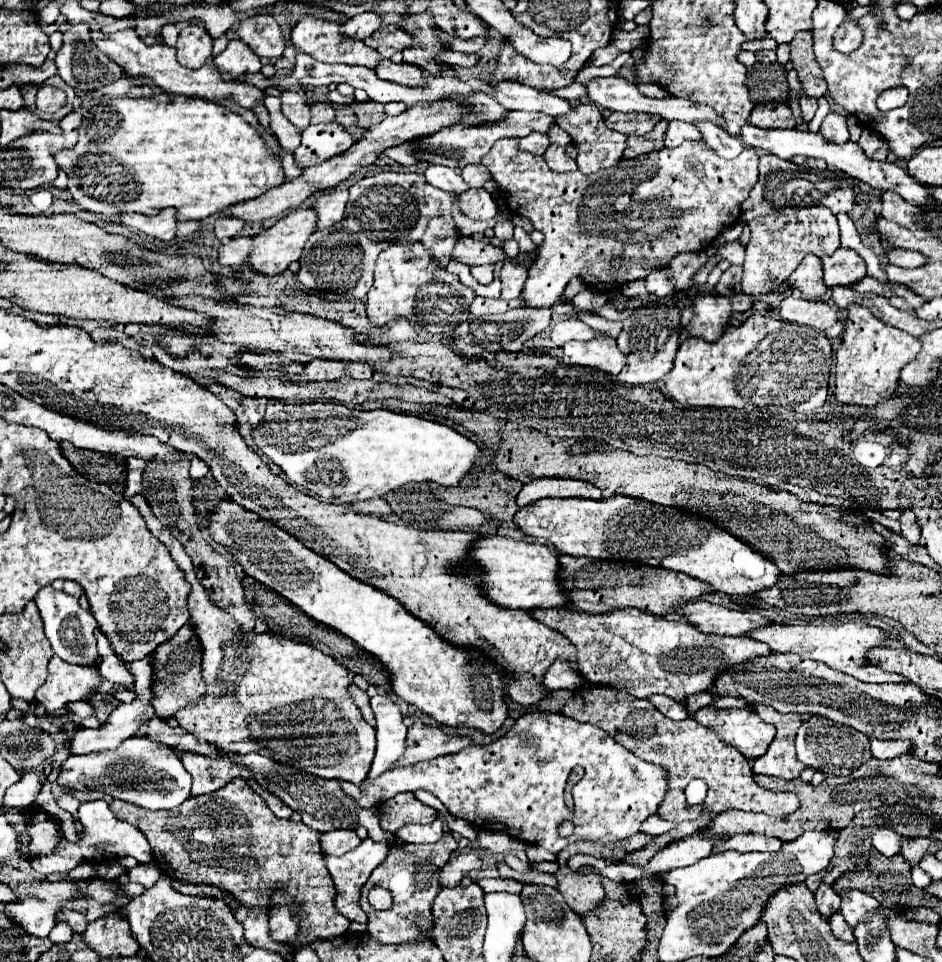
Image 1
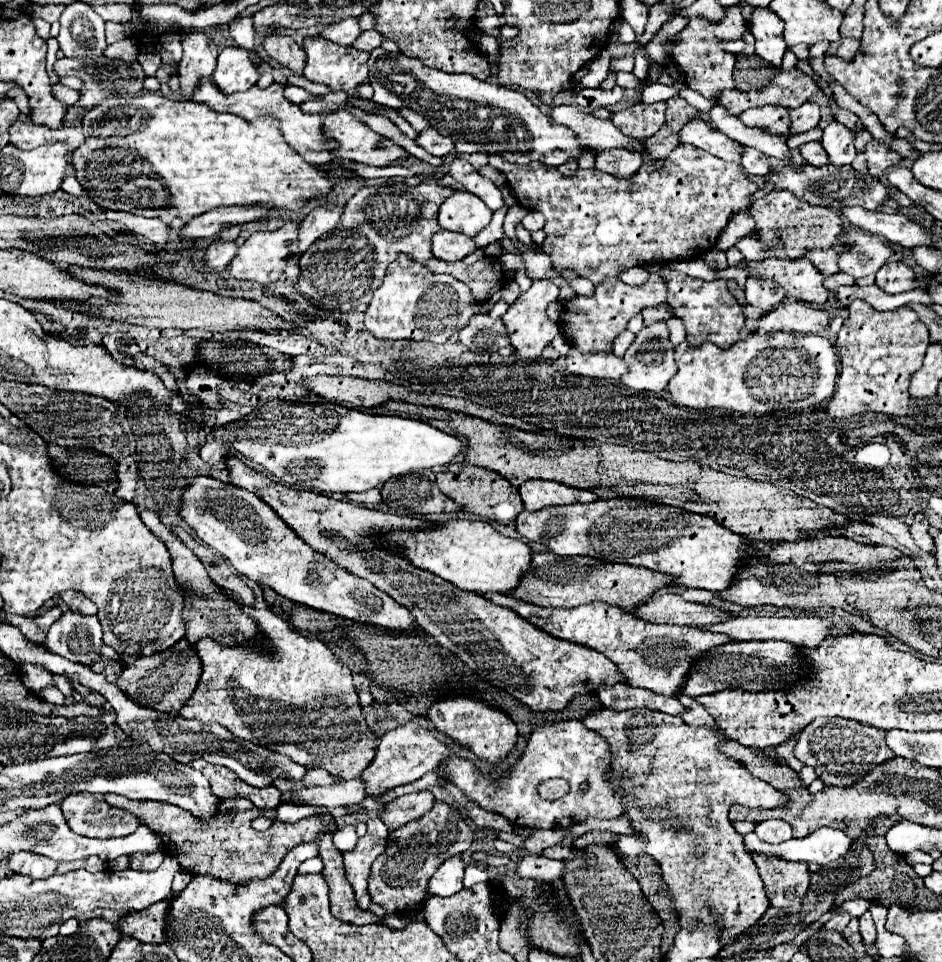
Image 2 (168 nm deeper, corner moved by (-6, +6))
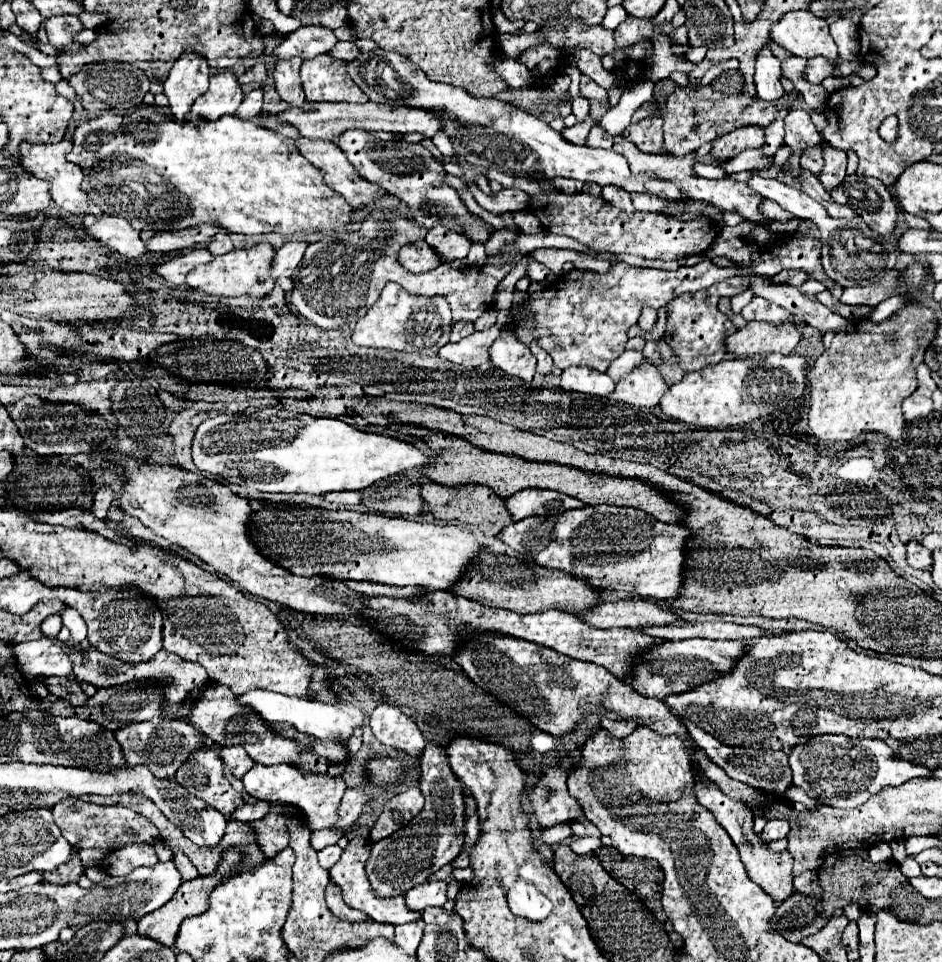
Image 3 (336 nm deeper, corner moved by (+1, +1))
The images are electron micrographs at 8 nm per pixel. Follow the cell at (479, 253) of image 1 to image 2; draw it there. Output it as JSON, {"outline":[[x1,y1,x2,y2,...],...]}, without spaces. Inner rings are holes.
{"outline":[[442,230,432,236,432,254,438,260,456,262,456,260,462,260,464,256,472,254,474,250,476,250,474,240,458,234,458,232]]}

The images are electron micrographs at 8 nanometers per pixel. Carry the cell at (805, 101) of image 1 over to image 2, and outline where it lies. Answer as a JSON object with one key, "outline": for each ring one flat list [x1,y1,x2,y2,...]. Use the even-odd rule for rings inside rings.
{"outline":[[806,102,796,110,790,110,790,134,804,134,816,128,820,122,820,106]]}

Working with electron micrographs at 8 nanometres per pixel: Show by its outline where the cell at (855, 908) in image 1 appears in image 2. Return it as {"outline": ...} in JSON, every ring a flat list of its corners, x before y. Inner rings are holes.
{"outline":[[868,912,860,918,860,934,862,934,864,946,874,944,874,940,876,940,876,928,874,928,874,920,872,920,872,916]]}

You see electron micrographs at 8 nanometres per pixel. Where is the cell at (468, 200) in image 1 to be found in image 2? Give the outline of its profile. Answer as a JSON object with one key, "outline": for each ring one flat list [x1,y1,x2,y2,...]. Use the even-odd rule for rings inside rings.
{"outline":[[454,192,438,212,438,224,444,230,460,232,466,236,476,236,490,224,492,210,470,192]]}

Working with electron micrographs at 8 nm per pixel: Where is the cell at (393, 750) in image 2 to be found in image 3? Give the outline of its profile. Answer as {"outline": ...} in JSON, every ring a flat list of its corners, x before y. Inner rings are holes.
{"outline":[[349,787,341,799,339,821,335,823,335,827,337,829,349,829,357,821,357,817,361,815,361,809,365,807,365,803,369,799,371,797,361,787]]}

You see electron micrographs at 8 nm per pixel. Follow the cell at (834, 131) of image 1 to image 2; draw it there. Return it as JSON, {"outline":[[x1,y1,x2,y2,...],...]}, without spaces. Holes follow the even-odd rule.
{"outline":[[832,120,824,128,824,136,820,142,822,142,822,146,830,158,830,164,834,164,834,166,852,164,852,160,856,158,854,132,836,120]]}

